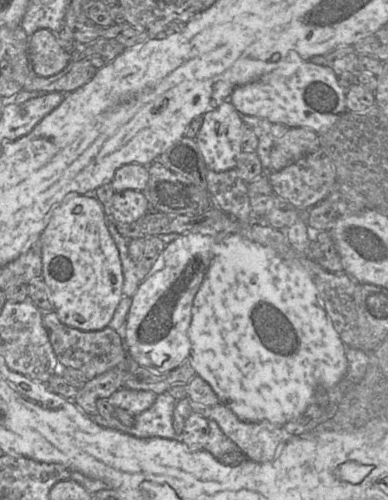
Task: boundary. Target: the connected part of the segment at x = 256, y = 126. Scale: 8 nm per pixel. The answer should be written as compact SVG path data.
M241 115L241 119L253 128L258 138L256 153L260 159L263 173L269 178L272 171L270 162L271 149L289 128L283 124L272 123L256 116Z

